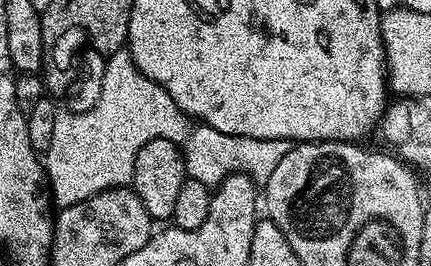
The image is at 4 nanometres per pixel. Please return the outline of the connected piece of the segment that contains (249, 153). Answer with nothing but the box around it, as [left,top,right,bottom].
[42,49,294,208]

